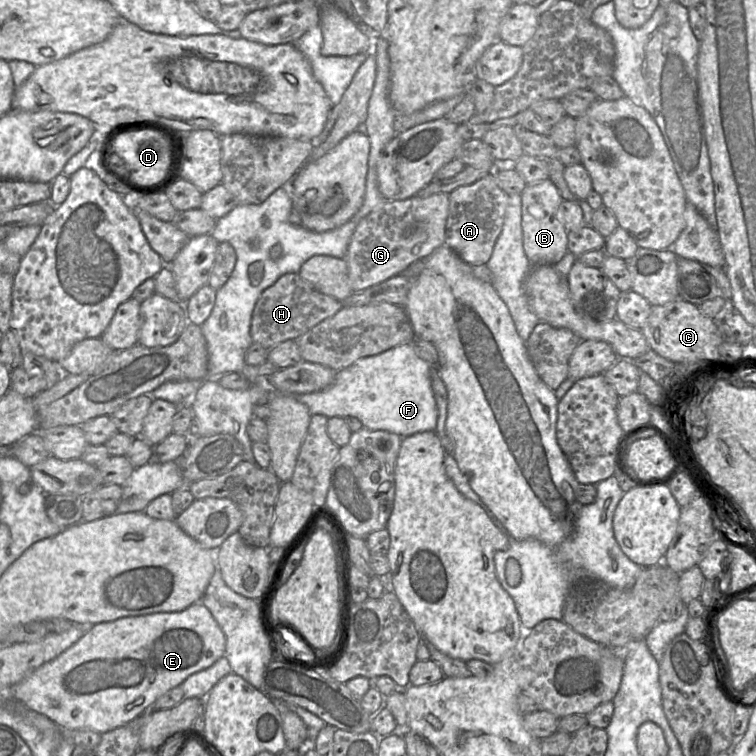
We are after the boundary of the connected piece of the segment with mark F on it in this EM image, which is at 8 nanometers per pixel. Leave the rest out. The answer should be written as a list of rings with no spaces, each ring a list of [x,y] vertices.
[[[409,342],[360,358],[336,371],[334,382],[324,390],[289,395],[305,404],[312,415],[355,417],[370,430],[385,430],[404,438],[436,429],[438,410],[430,370],[431,365],[418,357],[413,342]]]

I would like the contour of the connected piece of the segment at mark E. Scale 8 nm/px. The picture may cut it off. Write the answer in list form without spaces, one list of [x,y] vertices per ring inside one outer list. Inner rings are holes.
[[[200,602],[177,612],[126,616],[93,625],[75,644],[14,685],[8,694],[46,715],[64,732],[92,730],[103,734],[150,711],[159,697],[223,657],[225,648],[223,631]]]

